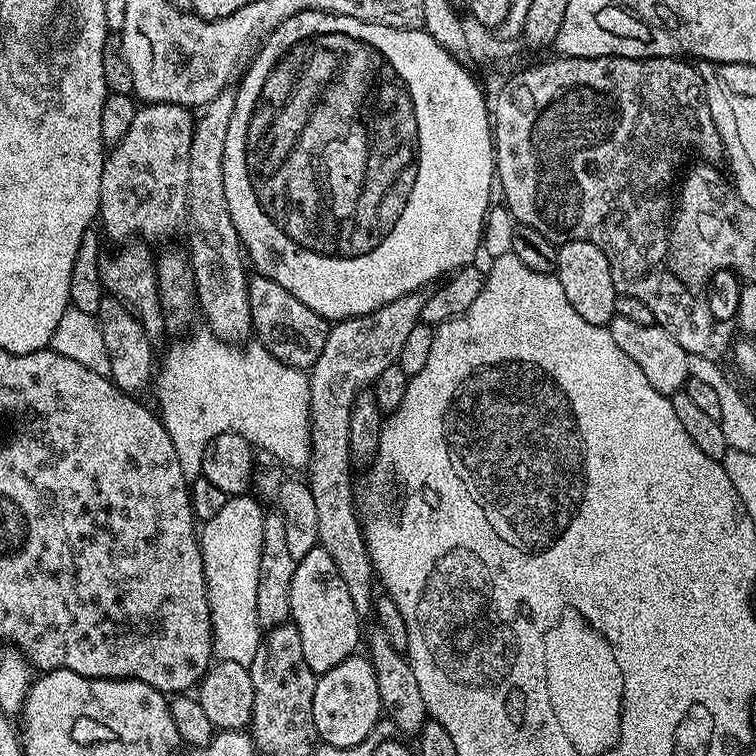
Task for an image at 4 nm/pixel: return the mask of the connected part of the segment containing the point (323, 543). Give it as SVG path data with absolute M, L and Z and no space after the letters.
M411 292L365 316L335 321L328 329L326 346L322 346L318 362L314 362L308 372L312 453L308 455L306 480L318 509L319 547L334 558L334 566L338 566L338 574L342 574L342 582L346 582L354 610L358 610L362 618L371 617L374 612L374 573L354 494L352 498L354 465L348 455L350 410L356 395L367 389L382 370L399 361L410 330L421 323L423 305L424 296L420 292Z

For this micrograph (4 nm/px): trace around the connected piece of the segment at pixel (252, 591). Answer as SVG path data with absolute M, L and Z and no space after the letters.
M255 495L234 496L214 518L203 521L198 532L210 602L212 654L216 660L250 665L254 654L258 654L262 635L258 622L258 558L262 558L264 513Z

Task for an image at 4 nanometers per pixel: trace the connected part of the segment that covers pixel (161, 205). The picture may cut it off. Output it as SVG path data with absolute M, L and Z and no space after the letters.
M144 104L137 107L134 114L134 123L130 125L130 130L126 130L126 138L118 142L105 155L104 169L102 170L102 190L100 191L100 211L98 213L99 223L104 223L102 232L105 237L108 236L115 242L132 242L139 238L144 242L153 242L152 240L164 240L167 236L176 236L185 231L188 222L188 207L186 206L186 178L190 178L190 142L192 141L192 125L194 116L189 109L182 104Z

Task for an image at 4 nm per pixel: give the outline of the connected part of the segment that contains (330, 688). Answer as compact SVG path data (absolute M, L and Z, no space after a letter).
M367 655L347 656L334 670L319 673L314 690L314 726L316 735L330 746L358 746L366 734L382 718L378 698L378 678L374 678L374 666Z

